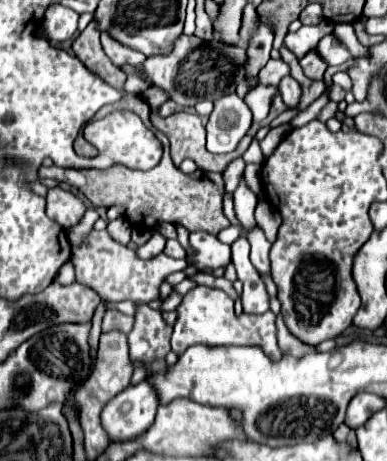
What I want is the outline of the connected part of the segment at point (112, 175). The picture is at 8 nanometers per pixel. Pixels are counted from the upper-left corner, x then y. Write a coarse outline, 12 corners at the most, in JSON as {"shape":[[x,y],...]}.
{"shape":[[169,157],[133,171],[41,167],[93,207],[123,205],[133,227],[161,221],[217,235],[223,177]]}

